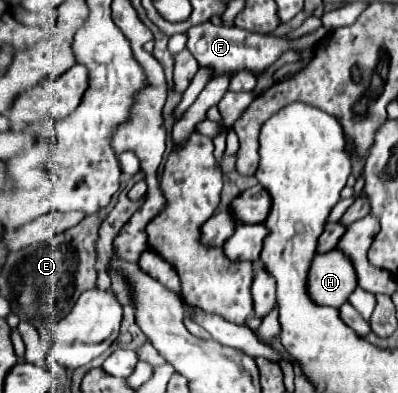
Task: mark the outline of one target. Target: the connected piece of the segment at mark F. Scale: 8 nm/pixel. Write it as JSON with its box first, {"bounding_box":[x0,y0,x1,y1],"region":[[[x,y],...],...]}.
{"bounding_box":[188,23,328,77],"region":[[[201,23],[194,29],[190,29],[188,35],[188,51],[196,57],[200,67],[210,67],[212,75],[234,75],[238,71],[250,71],[252,75],[260,77],[272,63],[276,63],[284,51],[302,51],[302,49],[312,49],[328,31],[324,27],[318,27],[316,31],[302,35],[298,39],[286,39],[286,37],[276,37],[276,35],[262,35],[262,33],[252,33],[244,31],[238,27],[222,27],[222,25],[212,25],[212,23]]]}

